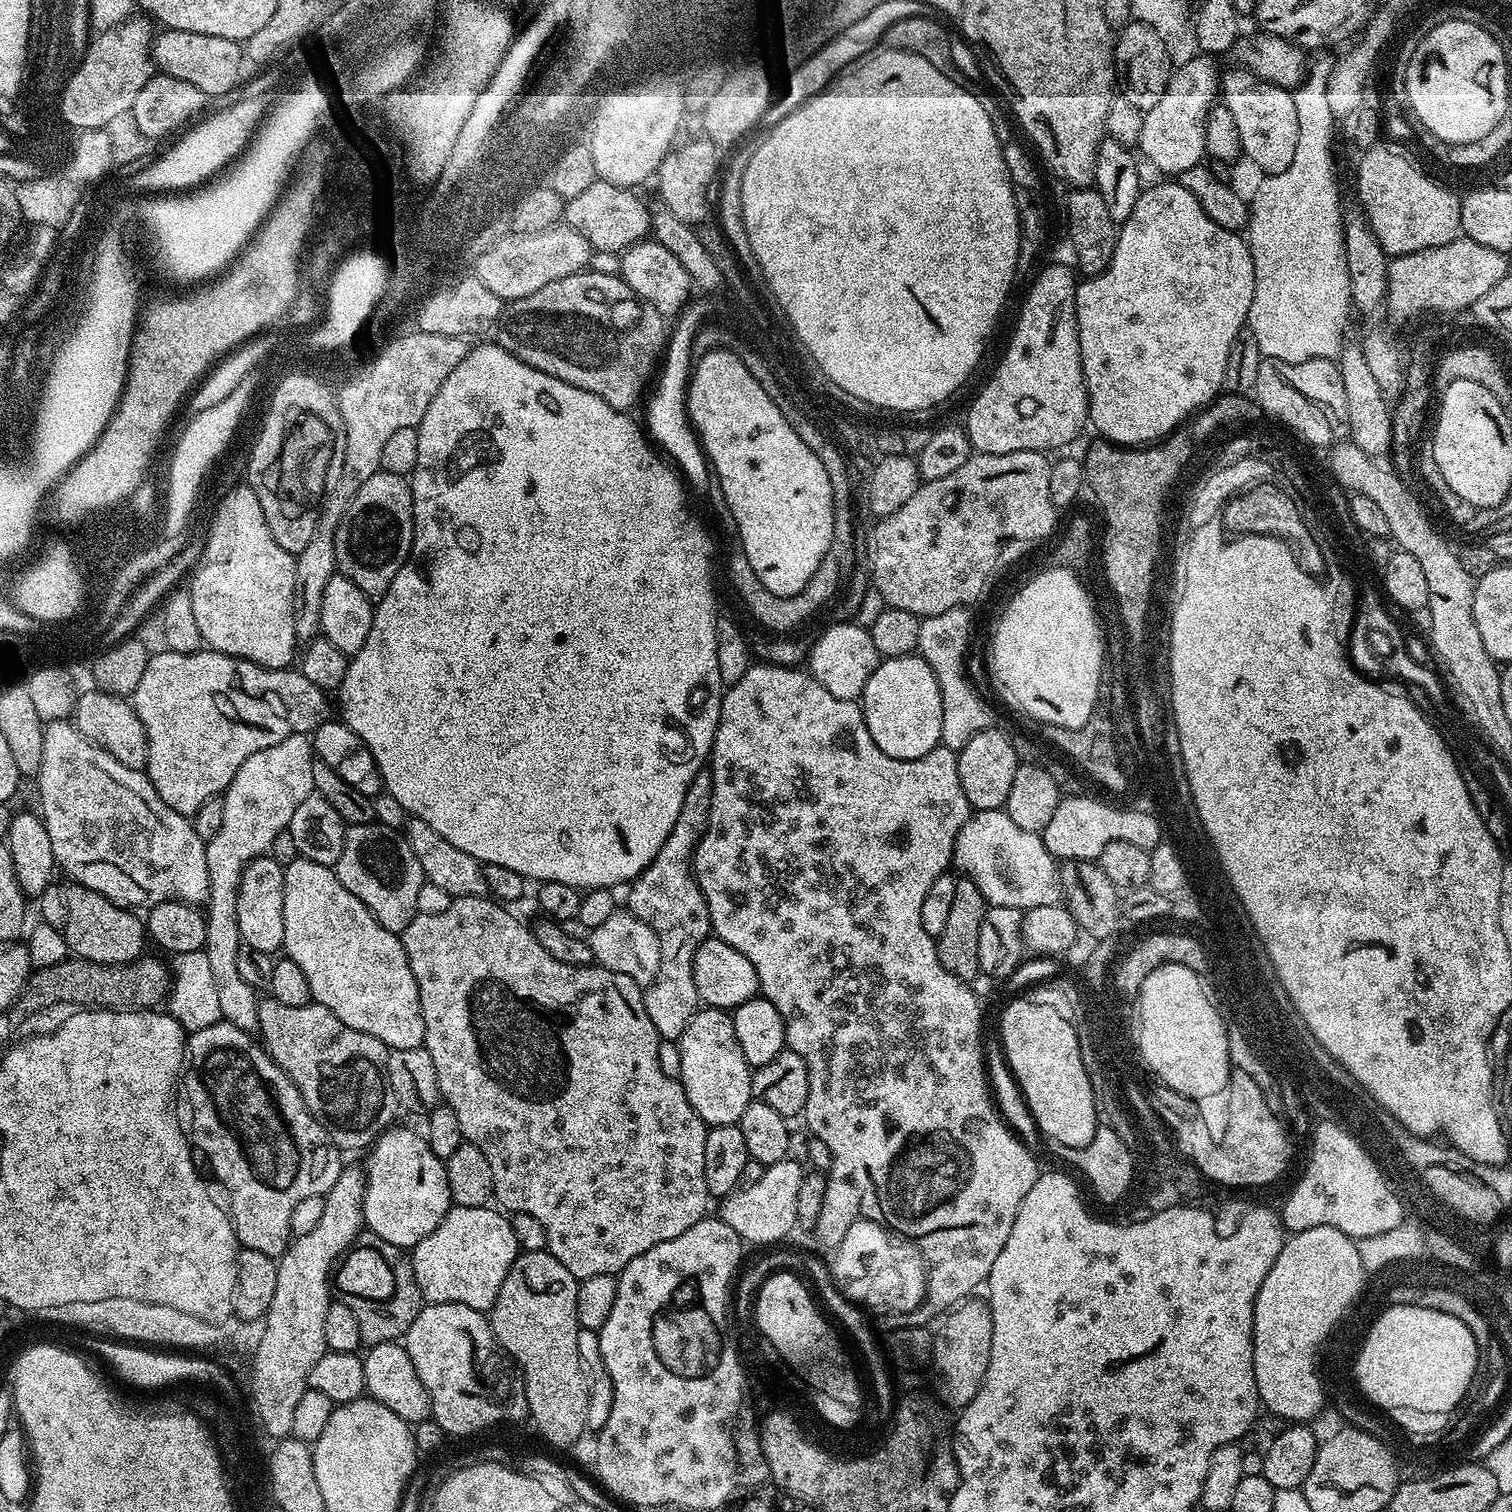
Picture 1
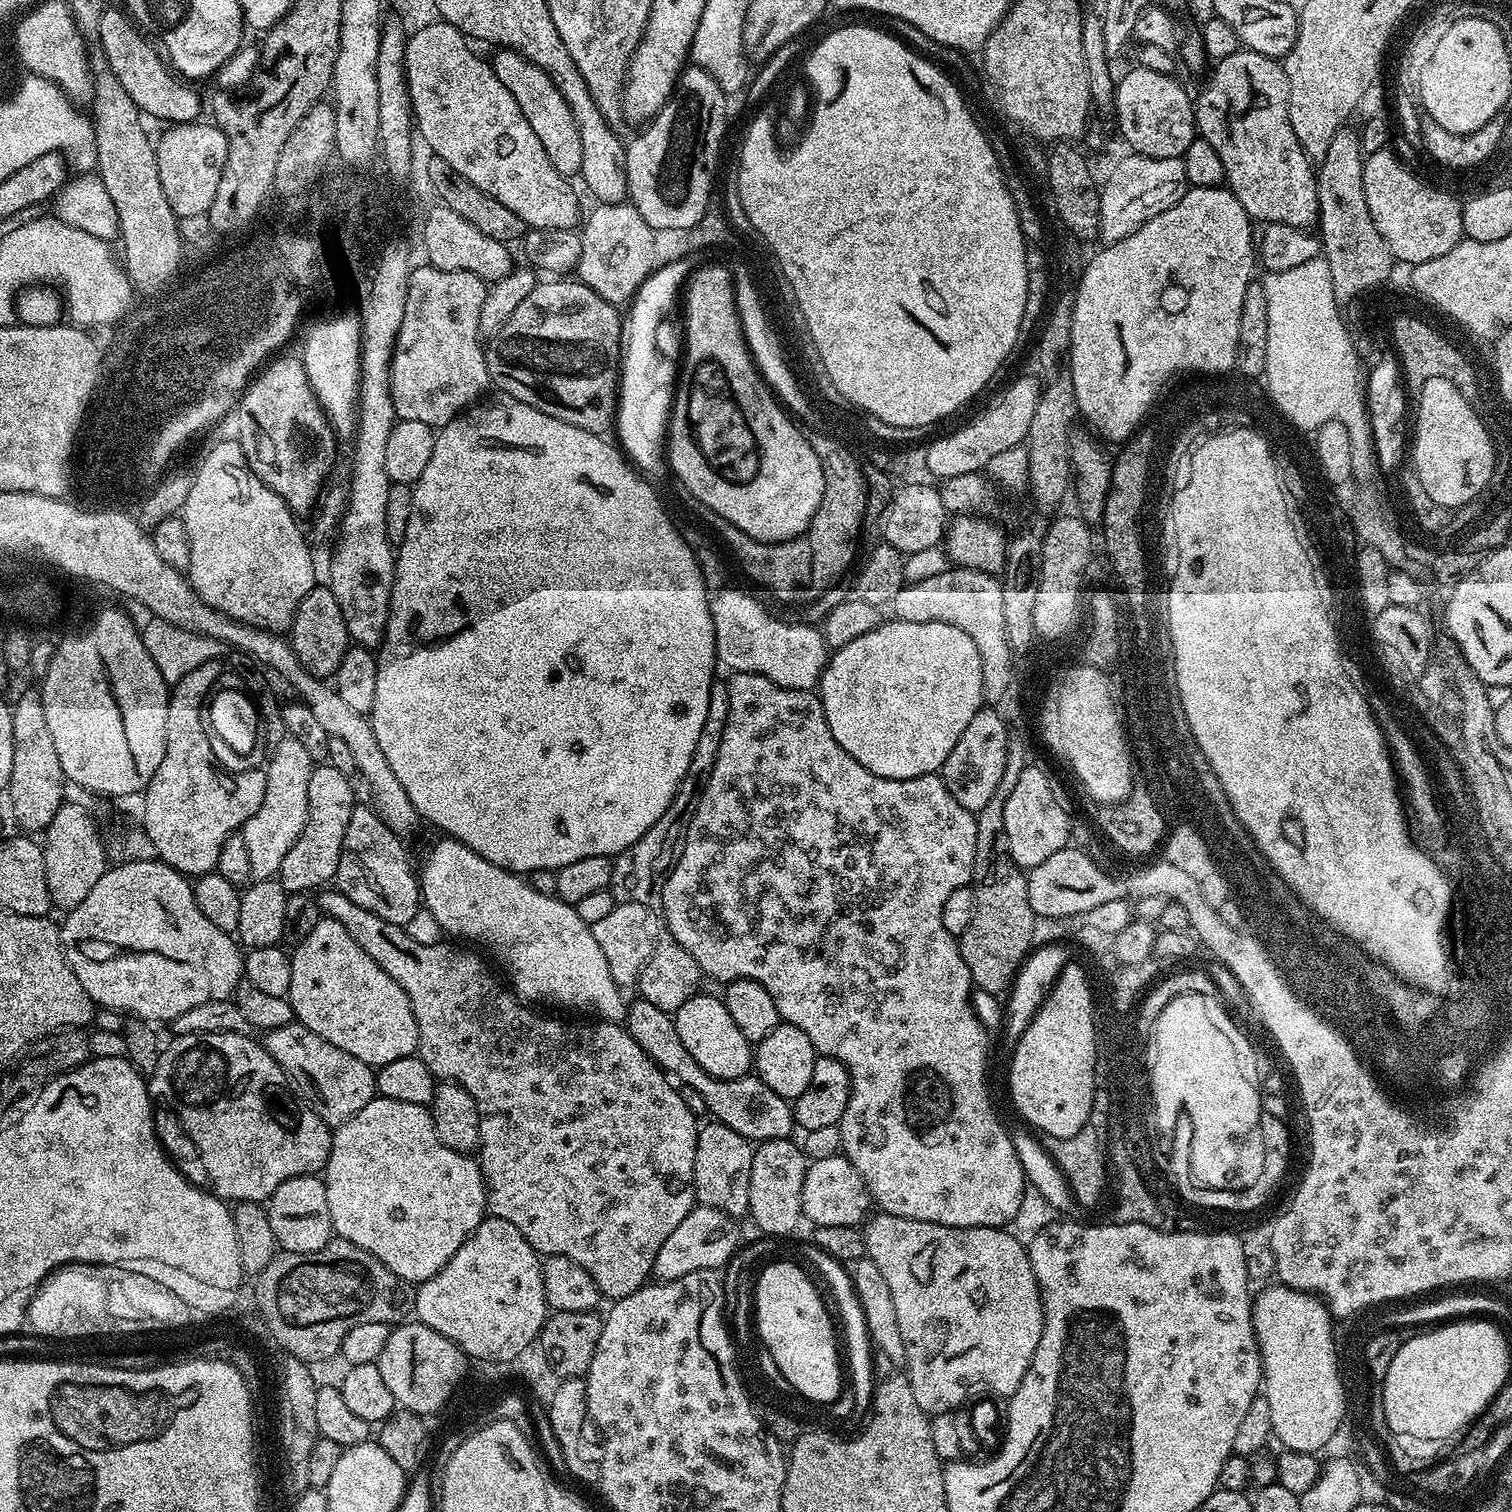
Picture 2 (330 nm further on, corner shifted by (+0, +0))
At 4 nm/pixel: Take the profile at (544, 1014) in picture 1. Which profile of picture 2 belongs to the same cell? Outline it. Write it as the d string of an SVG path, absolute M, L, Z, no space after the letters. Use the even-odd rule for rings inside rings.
M338 890L321 891L318 899L321 913L325 917L342 922L350 938L354 938L354 942L358 942L358 946L362 946L362 950L366 950L366 954L370 954L370 958L374 958L374 962L378 962L378 966L382 966L382 970L386 970L402 986L418 1022L420 1035L418 1055L426 1062L432 1075L444 1082L460 1083L474 1098L480 1115L478 1163L484 1171L484 1182L488 1189L488 1208L491 1215L518 1226L526 1242L530 1242L530 1246L537 1254L565 1256L578 1262L578 1266L585 1268L590 1278L594 1278L601 1297L608 1299L609 1296L609 1301L615 1302L626 1298L634 1294L634 1290L643 1288L649 1283L653 1275L652 1267L658 1258L658 1250L662 1250L662 1242L666 1242L666 1238L674 1234L678 1222L682 1222L682 1218L686 1218L686 1214L690 1214L698 1204L694 1186L694 1154L700 1128L698 1123L696 1124L696 1116L692 1113L691 1106L684 1101L683 1094L685 1093L676 1092L677 1085L669 1079L664 1069L658 1067L645 1054L642 1046L634 1042L634 1038L623 1023L563 1024L560 1020L539 1016L532 1009L535 1007L525 1003L515 991L507 987L504 989L492 977L492 972L484 965L482 957L475 956L472 952L463 952L460 948L451 948L450 945L444 944L445 942L427 945L415 941L408 933L407 927L394 922L386 922L386 918L378 918L378 914L358 906Z

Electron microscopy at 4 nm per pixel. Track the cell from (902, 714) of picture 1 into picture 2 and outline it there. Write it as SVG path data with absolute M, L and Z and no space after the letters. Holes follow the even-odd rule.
M889 619L890 622L882 622L869 632L854 638L846 646L835 649L831 653L830 659L824 666L824 674L820 678L818 685L818 695L824 704L826 722L842 750L850 754L866 770L878 774L882 778L894 778L895 780L905 780L906 778L918 778L919 776L930 776L939 773L943 769L946 758L950 758L950 750L962 738L966 726L970 726L970 718L980 711L985 703L984 683L982 682L982 658L978 652L978 646L974 644L970 634L964 632L954 624L944 624L940 620L898 620Z

